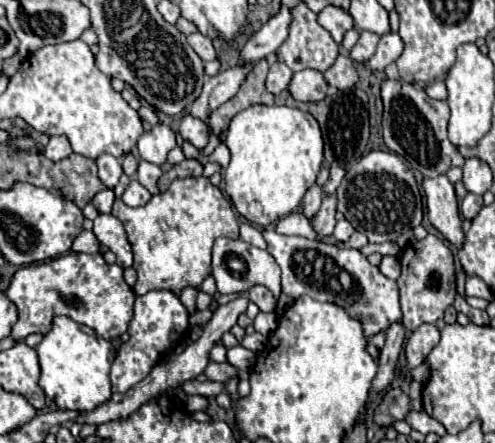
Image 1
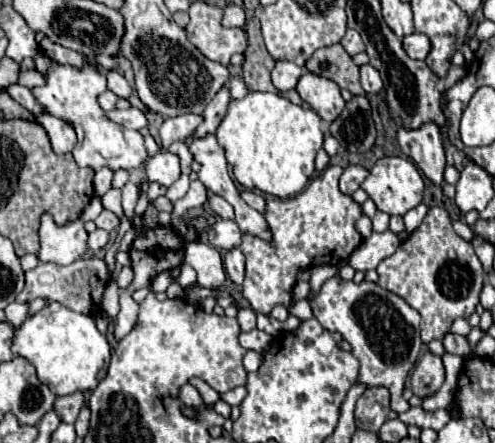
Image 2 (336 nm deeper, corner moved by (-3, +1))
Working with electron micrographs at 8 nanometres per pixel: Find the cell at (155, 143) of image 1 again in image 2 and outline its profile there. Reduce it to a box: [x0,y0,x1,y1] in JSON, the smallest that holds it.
[147,151,181,187]

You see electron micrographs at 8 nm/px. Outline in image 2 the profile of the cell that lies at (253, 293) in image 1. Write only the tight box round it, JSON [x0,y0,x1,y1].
[223,247,245,285]

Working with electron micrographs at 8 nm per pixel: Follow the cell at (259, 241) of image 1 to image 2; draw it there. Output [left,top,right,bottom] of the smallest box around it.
[209,195,235,219]

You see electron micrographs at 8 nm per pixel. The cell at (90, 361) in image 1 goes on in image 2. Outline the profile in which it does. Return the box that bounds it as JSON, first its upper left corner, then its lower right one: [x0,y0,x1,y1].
[11,303,111,397]

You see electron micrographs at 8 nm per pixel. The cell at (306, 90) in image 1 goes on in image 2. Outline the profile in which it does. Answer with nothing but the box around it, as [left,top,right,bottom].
[297,71,345,123]

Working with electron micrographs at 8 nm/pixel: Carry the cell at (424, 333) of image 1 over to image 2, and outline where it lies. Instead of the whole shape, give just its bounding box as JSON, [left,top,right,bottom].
[411,351,445,399]

